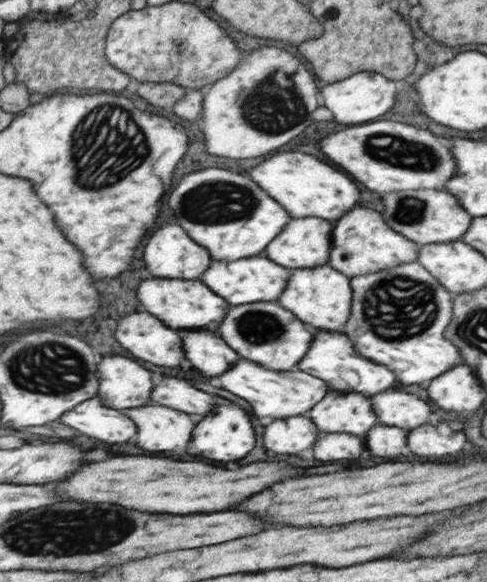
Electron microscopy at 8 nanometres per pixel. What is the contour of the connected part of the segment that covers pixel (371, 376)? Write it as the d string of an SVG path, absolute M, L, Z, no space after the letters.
M309 327L309 330L313 332L314 336L311 348L308 350L307 356L303 358L305 362L299 362L298 368L305 370L307 374L324 379L329 388L343 393L364 394L371 398L371 396L389 390L395 384L395 373L389 368L379 366L371 360L359 360L361 356L353 350L353 342L345 334L325 332L325 330L314 327Z

